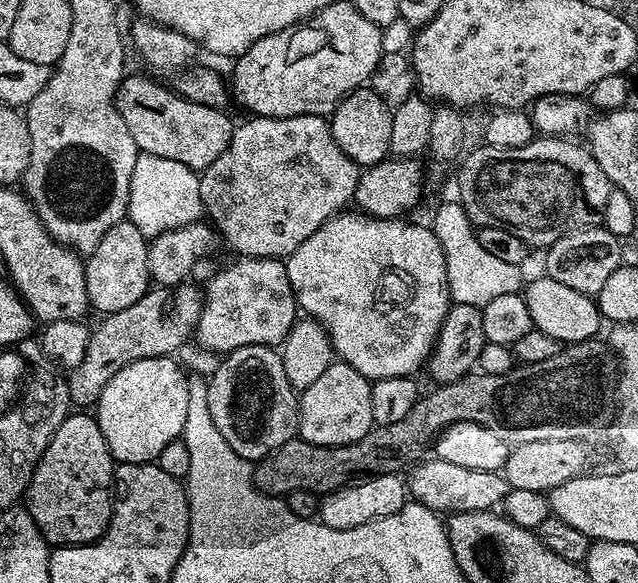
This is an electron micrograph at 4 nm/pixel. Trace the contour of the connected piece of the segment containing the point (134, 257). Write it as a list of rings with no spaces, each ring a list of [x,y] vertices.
[[[129,218],[116,222],[116,226],[112,226],[104,238],[100,238],[94,251],[89,253],[85,265],[90,308],[98,311],[98,314],[125,310],[132,306],[132,302],[140,302],[140,298],[152,287],[148,238]]]

